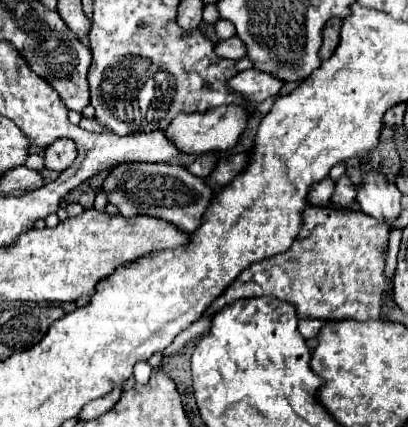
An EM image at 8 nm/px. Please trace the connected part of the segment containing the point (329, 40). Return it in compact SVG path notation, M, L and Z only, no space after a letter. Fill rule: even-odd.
M333 18L333 20L329 20L327 28L323 30L323 46L321 46L321 50L319 50L321 60L327 60L327 58L333 54L333 50L337 48L337 44L339 44L339 30L341 30L341 24L343 24L341 18Z

